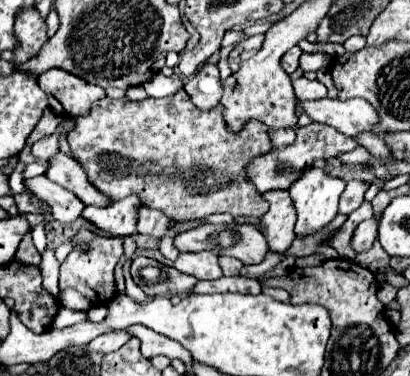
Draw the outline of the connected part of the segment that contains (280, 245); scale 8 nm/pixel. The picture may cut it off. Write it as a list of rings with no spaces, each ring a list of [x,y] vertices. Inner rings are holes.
[[[270,190],[264,192],[264,200],[268,200],[270,210],[262,216],[261,223],[262,234],[268,240],[270,250],[284,252],[290,248],[294,240],[294,224],[296,224],[296,210],[292,204],[292,198],[288,190]]]

